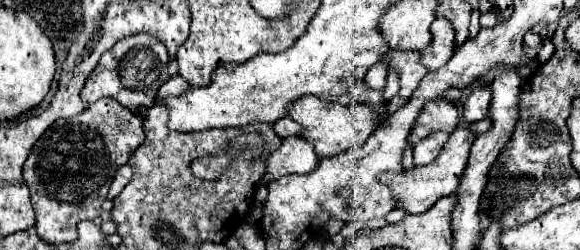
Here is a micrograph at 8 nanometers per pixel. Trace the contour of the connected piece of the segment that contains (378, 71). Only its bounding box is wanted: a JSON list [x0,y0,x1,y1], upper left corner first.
[365,61,387,91]

